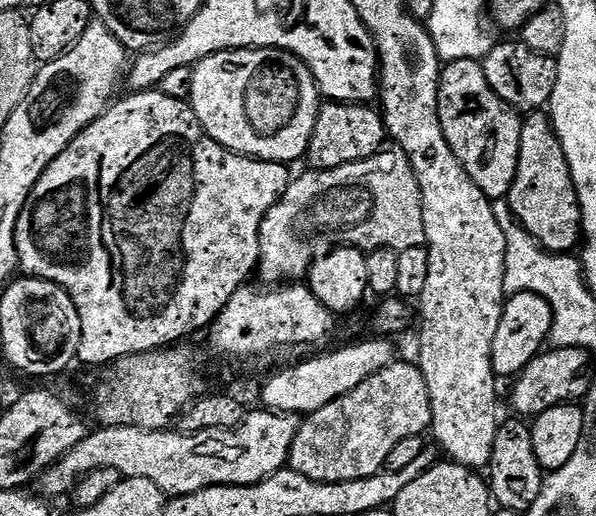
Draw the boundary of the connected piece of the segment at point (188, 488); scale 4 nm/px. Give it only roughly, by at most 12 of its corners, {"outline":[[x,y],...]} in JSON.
{"outline":[[259,409],[233,431],[93,430],[39,476],[67,496],[116,467],[168,497],[285,470],[298,426]]}

